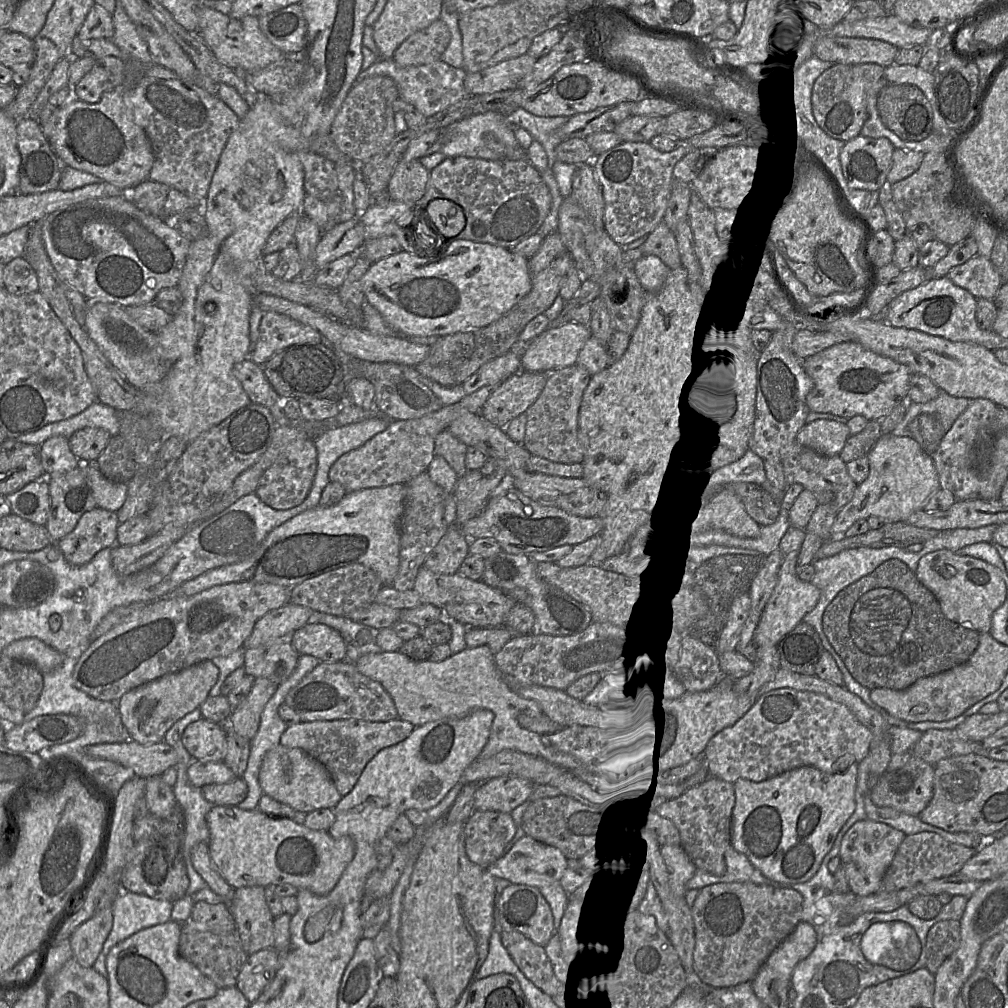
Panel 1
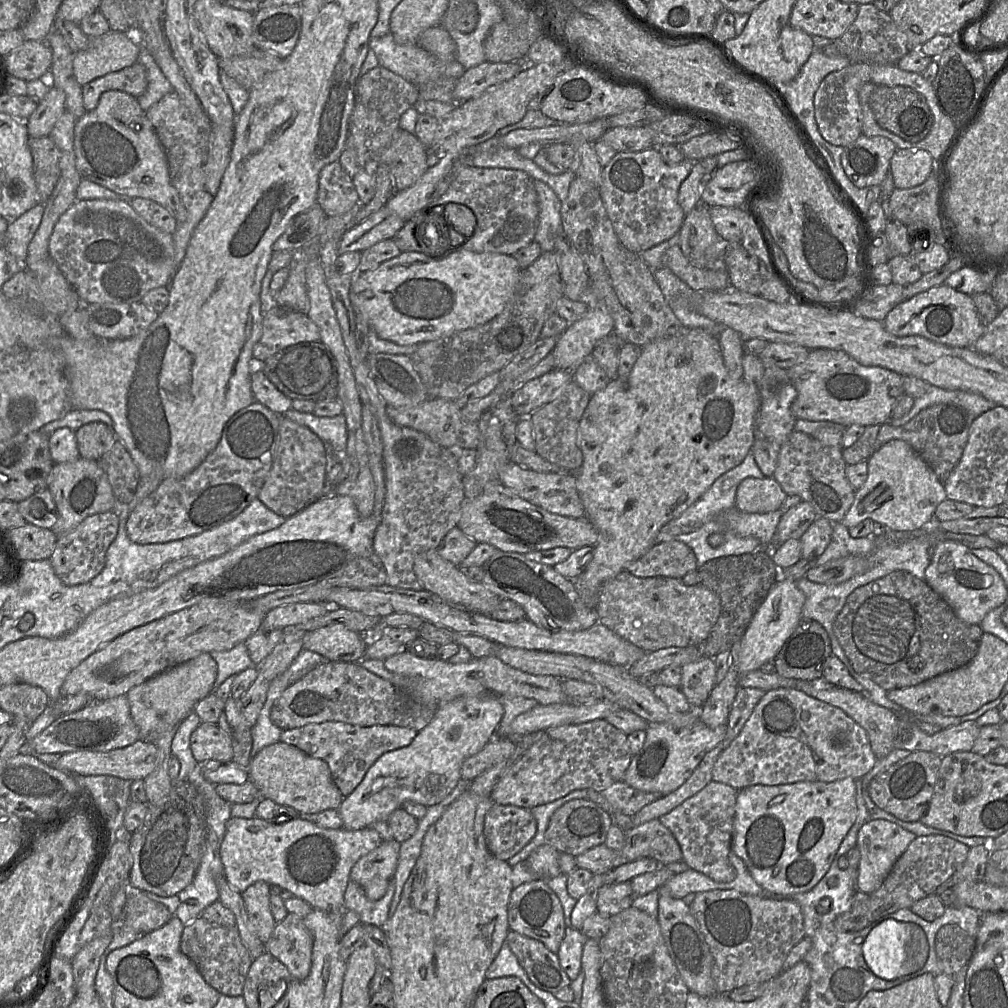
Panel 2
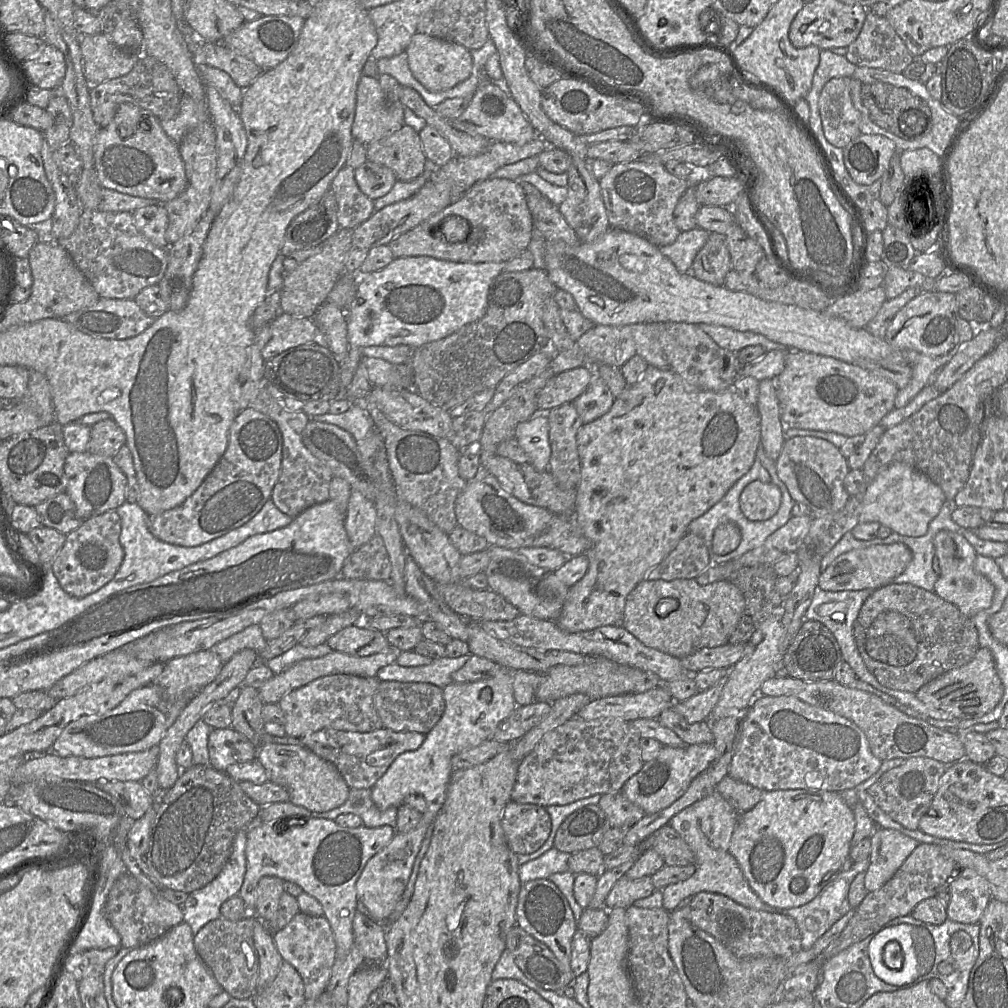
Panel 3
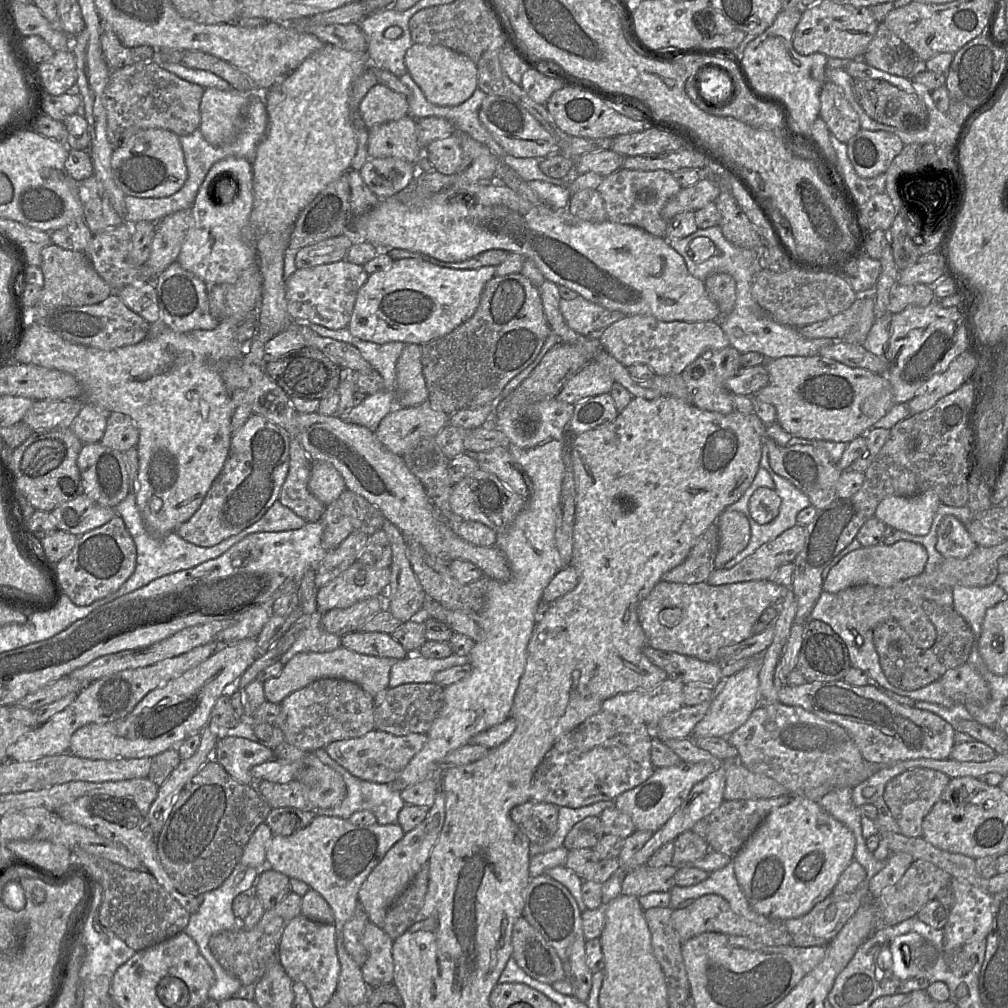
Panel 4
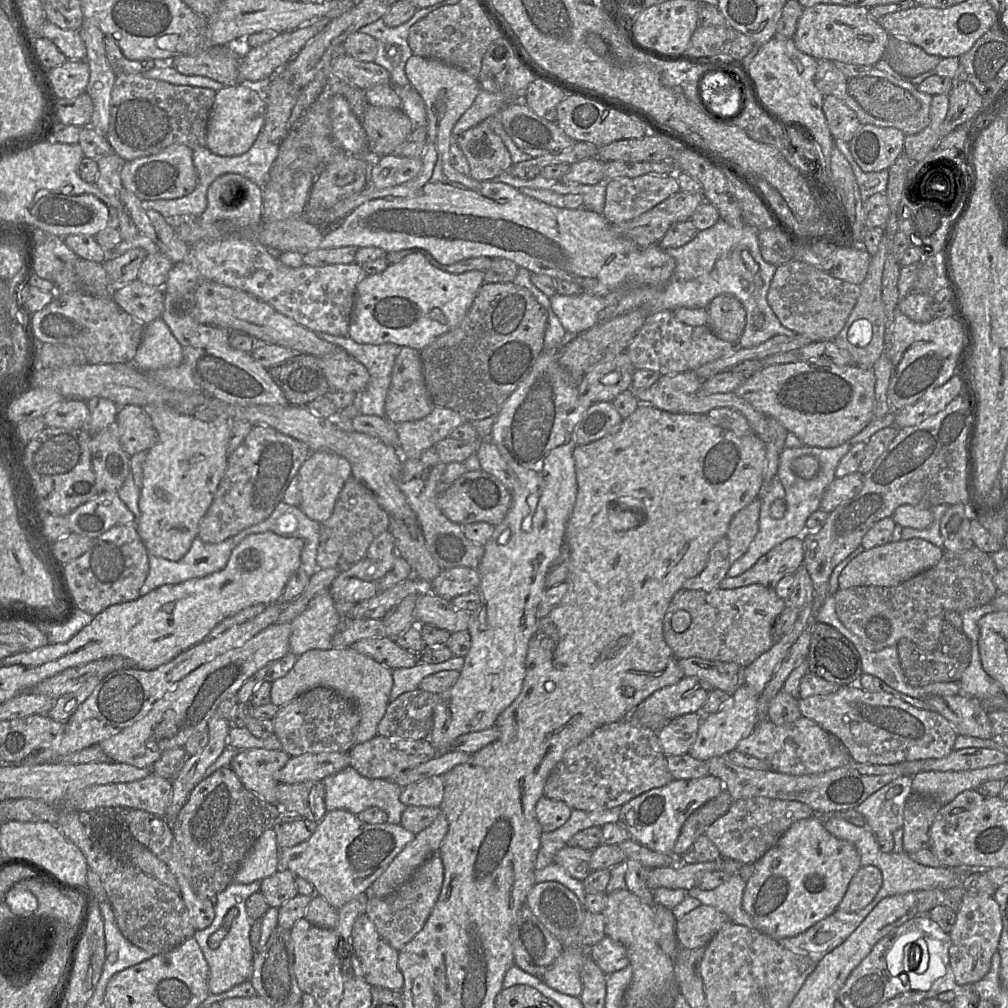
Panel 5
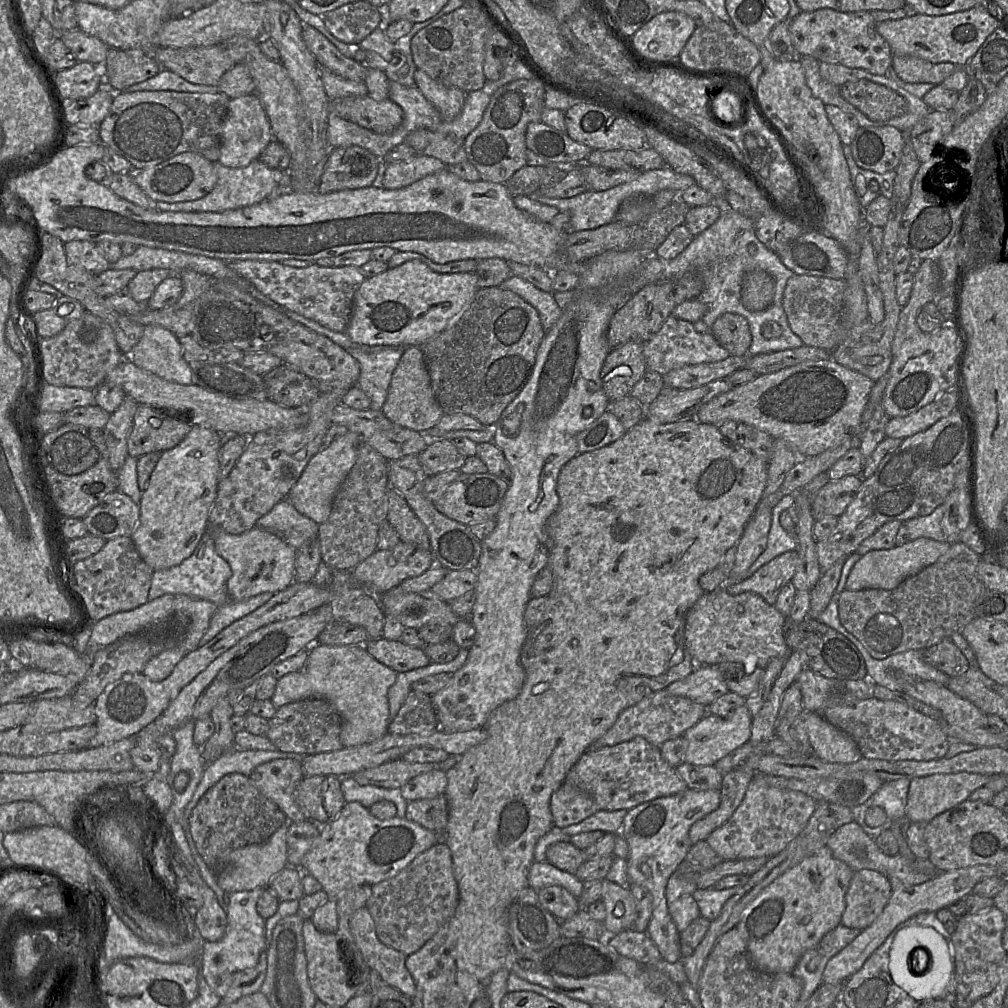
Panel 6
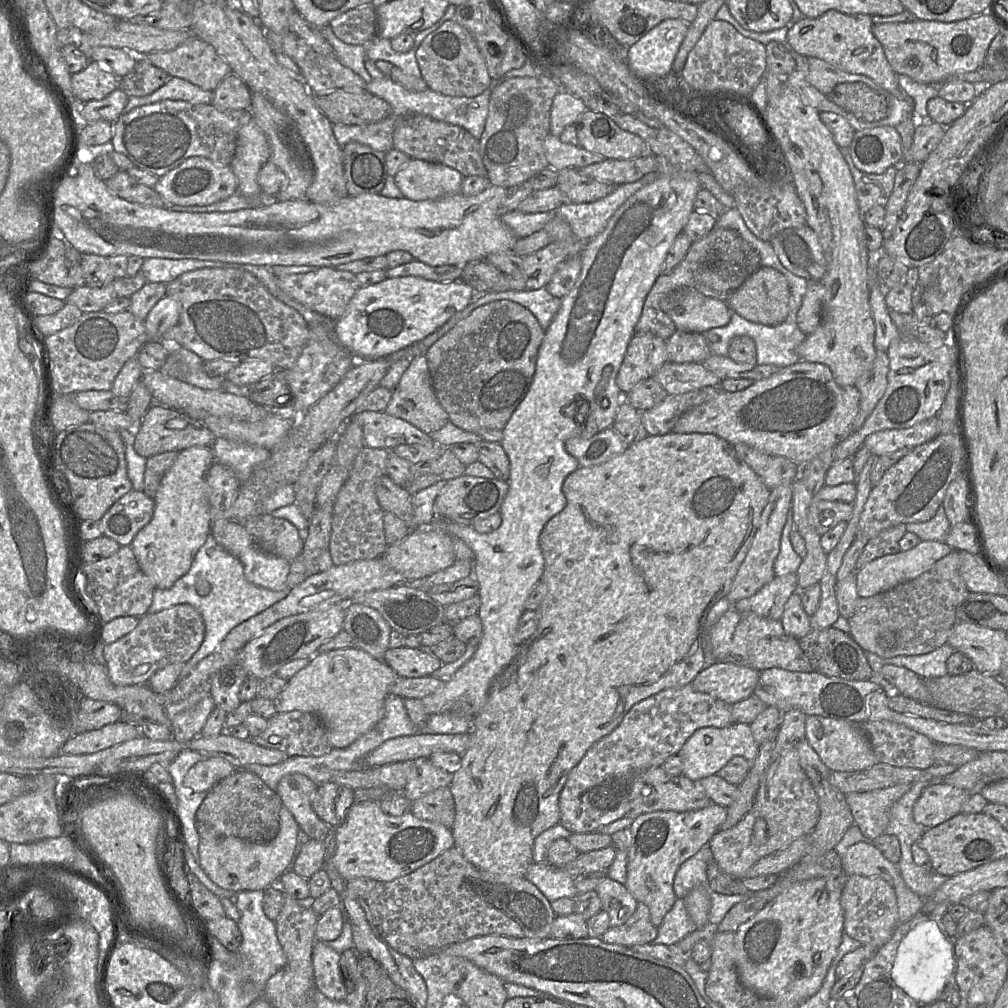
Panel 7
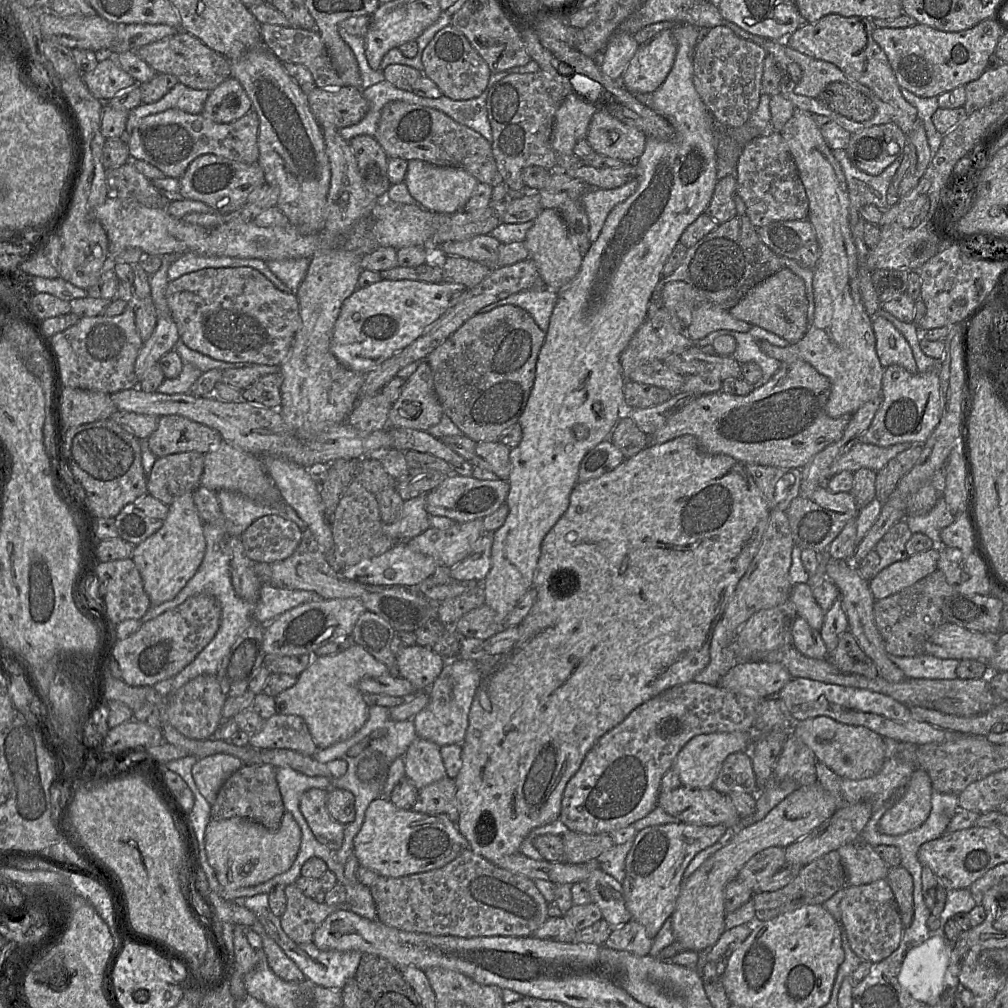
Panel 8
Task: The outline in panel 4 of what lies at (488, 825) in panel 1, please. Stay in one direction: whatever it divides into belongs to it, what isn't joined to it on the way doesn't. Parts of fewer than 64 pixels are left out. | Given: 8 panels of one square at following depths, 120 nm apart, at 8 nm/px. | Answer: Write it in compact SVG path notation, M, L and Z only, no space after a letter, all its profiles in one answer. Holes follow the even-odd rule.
M526 802L513 807L510 817L530 844L544 844L557 830L557 806Z

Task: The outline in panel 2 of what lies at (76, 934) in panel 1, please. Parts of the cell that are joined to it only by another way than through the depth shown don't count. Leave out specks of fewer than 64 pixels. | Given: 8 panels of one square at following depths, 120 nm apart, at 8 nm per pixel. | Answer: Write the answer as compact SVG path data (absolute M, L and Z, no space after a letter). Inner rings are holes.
M112 935L94 938L81 948L71 960L75 980L75 996L91 1001L97 997L95 978L100 958L112 940Z

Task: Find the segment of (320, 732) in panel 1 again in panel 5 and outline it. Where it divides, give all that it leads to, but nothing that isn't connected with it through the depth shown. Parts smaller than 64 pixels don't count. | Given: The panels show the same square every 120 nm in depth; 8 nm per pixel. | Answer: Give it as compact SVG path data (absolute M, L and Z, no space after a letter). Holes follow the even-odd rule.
M379 735L366 742L354 744L347 753L350 758L350 767L361 776L384 780L392 780L402 771L428 762L439 754L429 740L411 740Z

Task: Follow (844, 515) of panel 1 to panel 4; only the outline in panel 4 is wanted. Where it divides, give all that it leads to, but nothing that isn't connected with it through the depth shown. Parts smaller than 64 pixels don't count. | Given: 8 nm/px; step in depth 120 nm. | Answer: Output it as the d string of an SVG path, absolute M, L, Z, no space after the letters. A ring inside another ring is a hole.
M934 490L911 497L889 496L879 503L874 517L895 530L924 536L929 533L940 504Z

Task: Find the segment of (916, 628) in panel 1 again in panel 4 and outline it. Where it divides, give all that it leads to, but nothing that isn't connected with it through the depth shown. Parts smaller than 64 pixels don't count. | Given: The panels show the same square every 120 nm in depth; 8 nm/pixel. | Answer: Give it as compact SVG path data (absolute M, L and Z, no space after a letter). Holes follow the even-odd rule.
M926 599L922 608L936 629L935 643L928 649L918 648L894 620L885 621L872 630L873 642L885 676L892 686L904 690L923 688L939 681L948 670L967 663L974 644L974 633L970 625L954 607L939 605Z

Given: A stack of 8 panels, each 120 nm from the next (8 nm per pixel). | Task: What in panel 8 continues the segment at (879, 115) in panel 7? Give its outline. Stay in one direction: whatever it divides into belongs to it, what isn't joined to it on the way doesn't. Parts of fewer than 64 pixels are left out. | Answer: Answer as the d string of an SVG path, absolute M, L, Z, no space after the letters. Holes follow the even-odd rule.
M832 82L816 98L820 104L854 122L865 122L876 114L876 105L858 90Z

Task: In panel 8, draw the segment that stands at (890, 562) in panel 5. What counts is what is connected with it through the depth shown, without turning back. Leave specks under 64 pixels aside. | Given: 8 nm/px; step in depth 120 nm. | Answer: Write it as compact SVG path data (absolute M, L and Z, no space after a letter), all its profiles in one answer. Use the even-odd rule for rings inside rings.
M931 548L881 570L868 582L875 600L898 593L933 573L937 569L940 550Z

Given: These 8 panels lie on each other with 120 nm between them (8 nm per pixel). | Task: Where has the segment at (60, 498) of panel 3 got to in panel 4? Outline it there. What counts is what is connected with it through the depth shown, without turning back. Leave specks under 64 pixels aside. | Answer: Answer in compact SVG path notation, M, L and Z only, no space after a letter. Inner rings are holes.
M86 495L65 502L50 512L57 530L81 536L117 515L115 508L97 504Z

